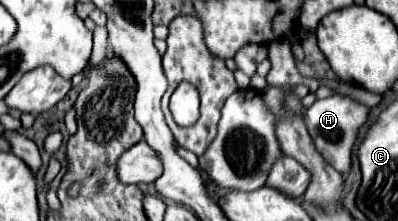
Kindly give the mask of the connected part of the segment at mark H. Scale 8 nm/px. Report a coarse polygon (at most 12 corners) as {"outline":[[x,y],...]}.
{"outline":[[344,95],[316,99],[308,133],[328,165],[350,171],[368,107]]}

